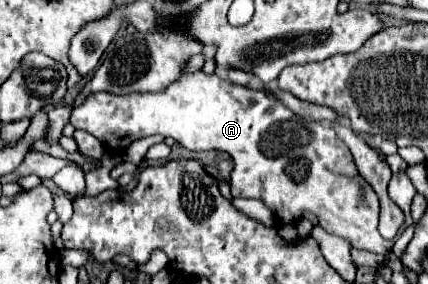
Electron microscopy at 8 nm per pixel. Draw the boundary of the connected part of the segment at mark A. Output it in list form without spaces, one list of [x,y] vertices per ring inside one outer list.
[[[197,71],[193,75],[181,73],[179,81],[169,85],[167,91],[163,93],[133,93],[125,97],[113,97],[111,93],[89,95],[89,99],[85,99],[85,103],[71,113],[71,125],[75,129],[83,129],[95,135],[105,145],[109,145],[113,135],[119,135],[123,139],[115,147],[121,149],[125,149],[135,139],[159,133],[173,137],[189,151],[209,151],[209,149],[225,151],[231,155],[235,163],[229,181],[231,195],[261,199],[273,211],[279,225],[293,225],[303,219],[305,211],[309,211],[317,215],[319,227],[323,227],[331,235],[347,239],[355,249],[367,249],[375,255],[389,255],[393,249],[395,241],[393,239],[385,241],[377,231],[379,199],[373,187],[359,175],[359,171],[355,171],[349,147],[335,137],[333,129],[317,121],[307,121],[295,115],[293,111],[289,111],[287,107],[283,107],[279,101],[275,101],[271,95],[263,91],[231,85],[227,79],[221,79],[215,73],[213,75],[205,75],[203,71]]]

